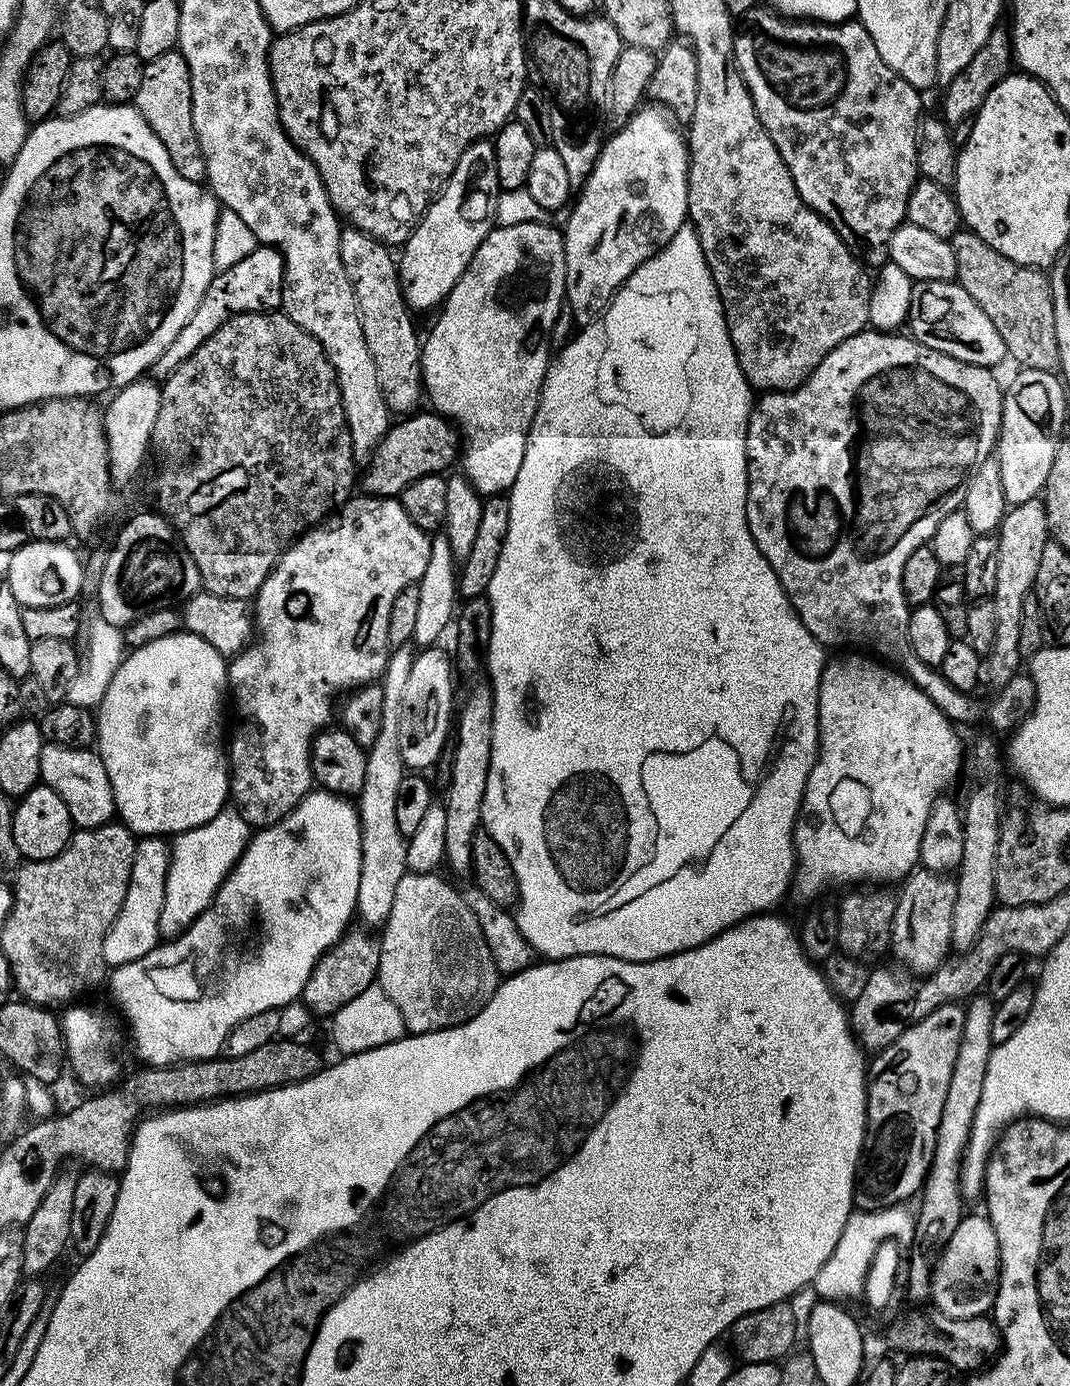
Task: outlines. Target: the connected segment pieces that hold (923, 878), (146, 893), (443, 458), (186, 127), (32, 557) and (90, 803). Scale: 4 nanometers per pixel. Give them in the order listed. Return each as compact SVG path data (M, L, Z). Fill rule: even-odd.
M916 870L903 881L902 887L904 889L896 896L890 952L896 955L902 967L924 978L938 970L950 956L950 926L954 926L956 881L948 874Z
M146 836L136 841L134 850L134 870L130 870L130 886L126 886L126 899L122 901L122 910L118 910L118 918L114 918L114 926L106 934L106 942L102 946L104 962L112 968L122 966L126 962L138 962L150 950L154 950L161 939L158 930L158 918L162 918L162 902L166 898L166 874L170 866L172 850L167 839L159 836Z
M417 411L407 418L397 419L380 440L376 451L367 461L363 491L369 496L399 497L400 491L410 482L423 476L444 474L449 471L452 459L458 456L458 432L449 421L435 411Z
M173 50L147 61L140 73L142 82L138 86L134 106L139 110L146 126L150 126L154 134L158 134L158 142L166 146L166 154L170 154L170 162L174 162L174 170L178 170L178 174L182 174L182 178L187 180L203 181L208 171L202 146L198 146L198 134L194 134L192 87L186 58L178 50Z
M28 540L9 555L6 586L13 591L21 607L62 606L79 597L79 592L84 588L85 567L69 546L63 541Z
M45 743L40 776L41 781L65 802L75 827L94 829L113 819L115 815L113 790L105 764L95 751Z

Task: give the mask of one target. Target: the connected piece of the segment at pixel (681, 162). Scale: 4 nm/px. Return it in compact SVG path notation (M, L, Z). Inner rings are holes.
M655 102L649 103L616 131L620 132L609 135L600 149L594 170L579 189L576 205L575 200L571 205L568 225L562 228L566 262L564 299L567 311L568 308L572 311L580 326L597 320L616 295L617 288L624 287L626 278L630 278L642 262L665 248L688 220L688 146L668 109Z

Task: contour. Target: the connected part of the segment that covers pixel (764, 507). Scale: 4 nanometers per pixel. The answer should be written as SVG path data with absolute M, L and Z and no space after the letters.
M865 330L865 331L863 331L863 332L859 332L859 333L858 333L858 334L854 334L854 335L853 335L853 336L851 336L851 337L850 337L850 338L846 338L846 339L845 339L845 340L843 340L843 342L841 342L841 343L840 343L840 344L839 344L839 345L838 345L838 347L837 347L837 348L835 348L835 349L834 349L834 350L830 350L830 354L826 354L826 358L822 358L822 362L821 362L821 363L820 363L820 364L819 364L819 366L818 366L818 367L816 367L816 369L815 369L815 370L814 370L814 374L810 374L810 378L809 378L809 379L808 379L808 381L806 381L806 382L805 382L805 383L804 383L804 384L803 384L803 386L802 386L802 387L800 387L800 388L795 388L795 389L794 389L794 390L793 390L793 392L765 392L765 393L763 393L763 395L761 395L761 396L760 396L760 397L759 397L759 399L757 399L757 400L756 400L756 401L755 401L755 403L753 403L753 405L752 405L752 415L751 415L751 416L749 416L749 418L748 418L748 437L747 437L747 438L746 438L746 450L747 450L747 451L748 451L748 497L747 497L747 498L746 498L746 518L747 518L747 519L748 519L748 525L749 525L749 526L750 526L750 534L751 534L751 535L752 535L752 537L753 537L753 538L754 538L754 542L755 542L755 543L756 543L756 545L757 545L757 546L758 546L758 550L762 550L762 554L763 554L763 555L764 555L764 557L765 557L765 558L766 558L766 562L770 562L770 566L771 566L771 567L772 567L772 569L773 569L773 570L774 570L774 574L778 574L778 582L779 582L779 583L780 583L780 585L781 585L781 586L782 586L782 590L783 590L783 591L784 591L784 593L785 593L785 594L786 594L786 595L787 595L787 596L788 596L788 600L789 600L789 602L791 602L791 604L792 604L792 608L793 608L793 609L794 609L794 611L795 611L795 612L796 612L796 613L797 613L797 614L798 614L798 618L799 618L799 619L800 619L800 621L801 621L801 622L802 622L802 626L806 626L806 630L810 630L810 634L811 634L811 635L812 635L812 637L813 637L813 638L815 638L815 639L816 639L816 640L817 640L817 641L818 641L818 643L820 643L820 644L821 644L821 645L822 645L822 646L827 646L827 647L828 647L828 648L829 648L829 649L831 649L831 648L830 648L830 647L832 647L832 648L840 648L840 649L836 649L836 650L864 650L864 649L860 649L860 648L869 648L869 650L870 650L870 651L872 651L872 652L873 652L873 654L872 654L872 653L871 653L871 655L872 655L872 656L873 656L873 657L876 657L876 658L879 658L879 659L880 659L880 660L881 660L881 661L884 661L884 662L887 662L887 663L888 663L888 664L889 664L889 665L892 665L892 666L895 666L895 667L896 667L896 668L897 668L897 669L899 669L899 671L900 671L900 672L901 672L901 673L903 673L903 675L905 675L905 676L907 676L907 677L908 677L908 679L909 679L909 680L911 680L911 681L912 681L912 683L914 683L914 684L916 684L916 685L917 685L917 686L919 686L919 688L920 688L920 689L921 689L921 690L923 690L923 692L924 692L924 693L925 693L925 694L926 694L926 698L930 698L930 702L934 702L934 706L938 706L938 710L942 710L942 714L943 714L943 715L944 715L944 717L946 717L946 718L947 718L947 719L948 719L948 720L950 720L950 721L952 721L952 723L953 723L953 725L956 725L956 726L961 726L961 725L960 725L960 724L976 724L976 723L978 723L978 722L979 722L979 720L980 720L980 719L982 719L982 718L983 718L983 716L984 716L984 708L983 708L983 706L982 706L982 705L980 705L980 704L979 704L979 702L978 702L978 701L976 701L976 700L975 700L975 699L976 699L976 698L977 698L977 697L976 697L976 696L975 696L975 695L972 695L972 694L969 694L969 693L966 693L966 692L959 692L959 691L958 691L958 690L954 690L954 686L950 686L950 682L946 682L946 678L945 678L945 677L944 677L944 673L943 673L943 671L940 671L940 670L937 670L937 669L934 669L934 668L931 668L931 666L929 666L929 665L928 665L928 664L923 664L923 662L921 662L921 661L920 661L920 660L919 660L919 659L918 659L918 657L917 657L917 656L916 656L916 655L915 655L915 654L914 654L914 650L913 650L913 649L912 649L912 647L911 647L911 646L910 646L910 642L909 642L909 641L908 641L908 617L909 617L909 615L910 615L910 605L909 605L909 603L908 603L908 600L907 600L907 598L906 598L906 597L904 597L904 591L903 591L903 590L902 590L902 566L906 566L906 558L910 558L910 554L914 554L914 550L918 550L918 549L919 549L919 548L922 548L922 547L925 547L925 545L927 545L927 544L928 544L928 543L929 543L929 541L931 541L931 539L932 539L932 535L933 535L933 534L934 534L934 530L938 530L938 522L942 522L942 518L946 518L946 514L950 514L950 513L951 513L951 512L954 512L954 511L957 511L957 509L959 509L959 508L960 508L960 507L961 507L961 505L963 505L963 502L964 502L964 499L965 499L965 498L966 498L966 490L967 490L967 489L968 489L968 481L969 481L969 480L971 480L971 478L972 478L972 476L973 476L973 475L974 475L974 473L975 473L975 472L977 472L977 470L979 470L979 469L980 469L980 468L981 468L981 466L982 466L982 465L984 465L984 464L985 464L985 463L986 463L986 462L987 462L987 460L988 460L988 459L989 459L989 458L990 458L990 457L991 457L991 456L992 456L992 455L993 455L993 452L994 452L994 449L995 449L995 446L996 446L996 442L997 442L997 440L999 440L999 439L1000 439L1000 419L1001 419L1001 418L1002 418L1002 414L1003 414L1003 413L1004 413L1004 394L1003 394L1003 391L1002 391L1002 384L999 384L999 382L998 382L998 381L996 381L996 380L995 380L995 378L994 378L994 377L992 377L992 374L994 374L994 372L993 372L993 369L992 369L992 368L984 368L984 367L983 367L983 366L982 366L982 365L972 365L972 364L967 364L967 363L966 363L966 362L962 362L962 361L959 361L959 360L958 360L958 358L950 358L950 357L949 357L949 356L947 356L947 355L946 355L946 354L942 354L942 353L941 353L941 352L939 352L939 351L938 351L938 350L934 350L934 349L933 349L933 348L931 348L931 347L930 347L930 346L926 346L926 345L925 345L925 344L920 344L920 343L919 343L919 342L918 342L918 341L916 341L916 340L915 340L915 338L913 338L913 337L912 337L912 336L911 336L911 335L908 335L908 336L896 336L896 335L900 335L900 334L893 334L893 333L892 333L892 332L891 332L891 331L888 331L888 330Z

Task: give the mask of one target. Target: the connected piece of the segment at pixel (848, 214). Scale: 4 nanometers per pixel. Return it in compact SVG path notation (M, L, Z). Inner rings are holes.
M753 11L747 17L748 25L745 26L744 33L741 36L739 33L732 45L736 68L740 71L740 77L746 82L746 90L750 90L754 110L758 114L766 134L770 134L782 162L790 170L790 178L794 182L802 202L806 202L808 208L817 212L844 240L844 245L852 249L865 265L879 266L889 259L888 243L891 235L898 230L901 224L905 223L910 194L920 176L918 129L922 123L922 115L920 116L921 89L910 86L910 82L906 82L901 76L894 74L894 70L890 70L890 66L886 66L886 62L882 62L882 54L878 54L878 46L874 46L874 38L870 38L864 25L855 19L846 20L842 24L789 22L771 11L760 11Z

